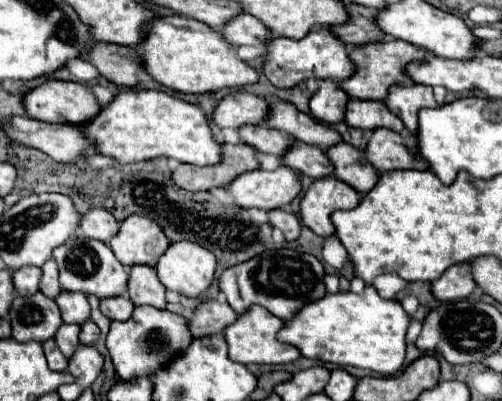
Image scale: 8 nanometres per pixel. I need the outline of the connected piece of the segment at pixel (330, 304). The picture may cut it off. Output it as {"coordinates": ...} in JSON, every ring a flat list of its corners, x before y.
{"coordinates":[[365,285,363,293,327,293,315,303,307,303,289,321,285,321,283,329,277,331,277,339,297,347,307,359,329,361,341,367,353,365,379,375,393,375,405,361,405,333,409,323,411,319,399,301,383,299,373,285]]}

